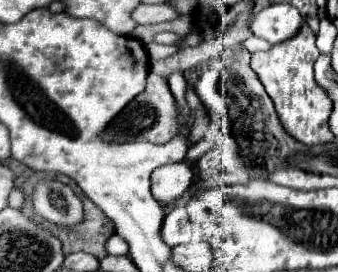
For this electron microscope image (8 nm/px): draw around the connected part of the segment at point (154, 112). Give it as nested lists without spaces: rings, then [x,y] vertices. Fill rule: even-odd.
[[[156,73],[148,75],[148,85],[146,89],[126,105],[126,109],[108,125],[104,131],[104,139],[116,141],[116,143],[126,143],[126,141],[150,141],[150,143],[168,143],[172,137],[178,135],[178,129],[182,127],[180,123],[180,113],[176,99],[168,87],[168,81]]]

